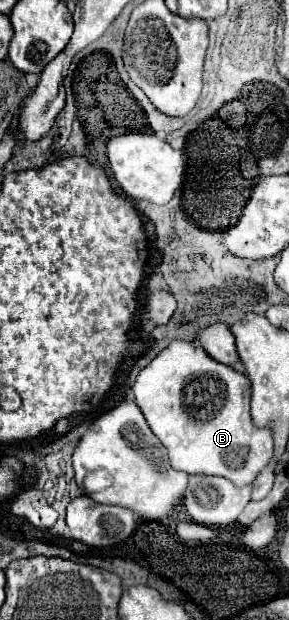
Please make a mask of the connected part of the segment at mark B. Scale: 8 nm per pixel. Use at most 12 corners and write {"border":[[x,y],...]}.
{"border":[[171,342],[133,392],[175,470],[251,484],[249,378]]}

